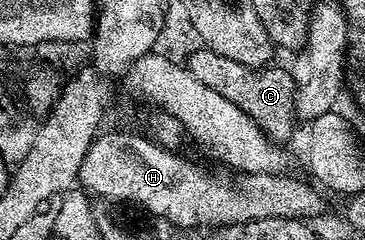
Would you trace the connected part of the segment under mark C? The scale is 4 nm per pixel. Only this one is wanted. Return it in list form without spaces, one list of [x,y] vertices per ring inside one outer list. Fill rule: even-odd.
[[[201,46],[200,51],[193,53],[186,59],[188,72],[195,79],[202,81],[214,93],[222,93],[226,101],[234,101],[244,109],[244,112],[253,119],[262,129],[267,139],[271,139],[277,145],[284,142],[292,135],[292,126],[298,123],[296,117],[296,82],[292,79],[291,70],[284,71],[277,65],[269,65],[263,69],[238,65],[238,61],[230,61],[230,57],[222,57],[214,53],[210,48]]]

